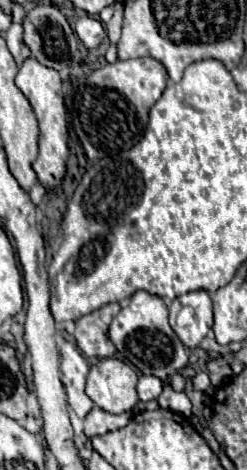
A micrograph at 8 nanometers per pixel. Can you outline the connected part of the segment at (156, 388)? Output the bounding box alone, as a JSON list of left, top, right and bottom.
[137,376,161,402]

